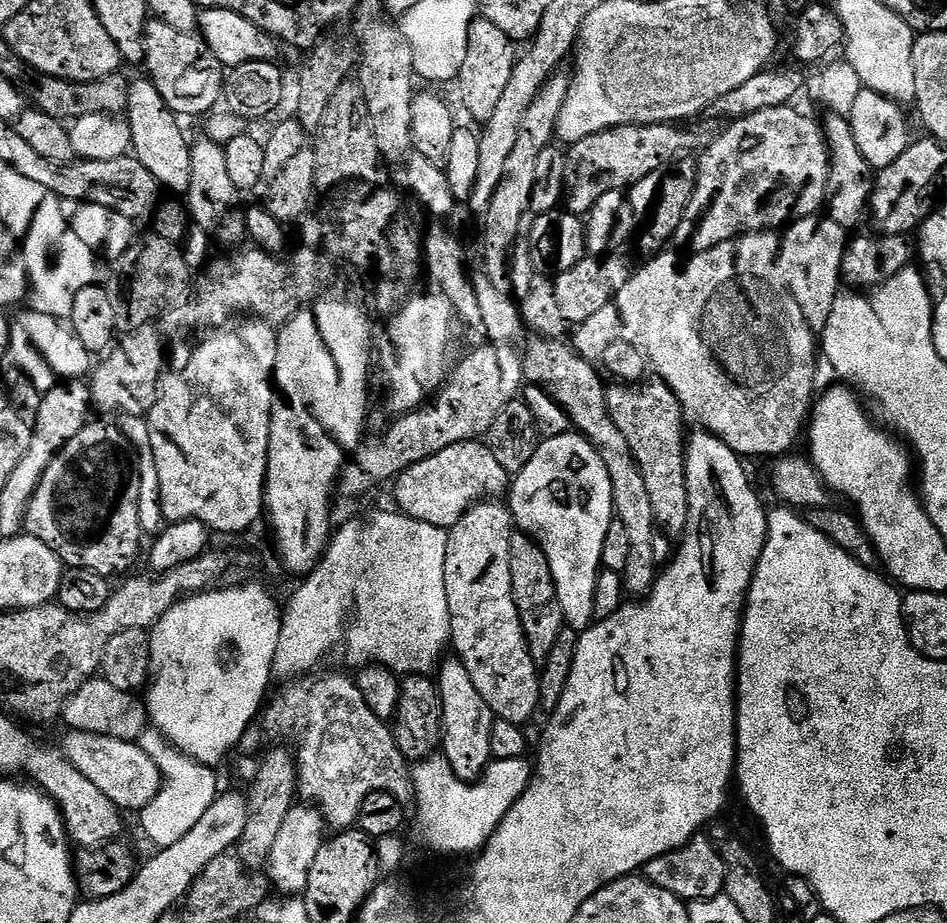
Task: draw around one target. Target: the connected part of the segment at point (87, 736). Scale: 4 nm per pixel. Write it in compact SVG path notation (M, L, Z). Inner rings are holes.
M69 731L67 735L64 744L62 743L64 756L125 813L139 813L159 794L162 783L160 768L154 758L150 758L150 754L140 748L139 743L99 736L93 732Z

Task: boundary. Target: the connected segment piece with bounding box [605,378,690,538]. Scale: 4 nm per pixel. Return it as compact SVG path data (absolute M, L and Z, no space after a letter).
M644 378L639 383L616 382L613 385L605 391L608 413L610 418L614 418L614 426L618 426L638 462L638 470L642 472L650 496L650 507L654 510L656 527L665 536L683 537L690 510L684 461L684 407L674 390L659 378Z

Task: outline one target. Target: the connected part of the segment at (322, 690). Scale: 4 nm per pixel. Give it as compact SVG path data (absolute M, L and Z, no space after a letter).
M316 675L285 683L262 712L264 728L276 742L296 728L299 799L319 808L325 825L332 830L353 827L359 821L362 802L375 792L394 794L398 802L407 805L415 797L416 787L412 785L412 768L398 750L391 727L366 706L366 698L362 698L362 690L351 675Z

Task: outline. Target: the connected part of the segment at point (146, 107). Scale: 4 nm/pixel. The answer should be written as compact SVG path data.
M147 78L133 79L128 85L128 107L126 119L130 126L132 139L131 155L136 157L161 186L161 189L186 194L190 190L190 154L192 144L184 137L180 129L181 121L176 113L166 106L162 94L158 94L158 86Z

